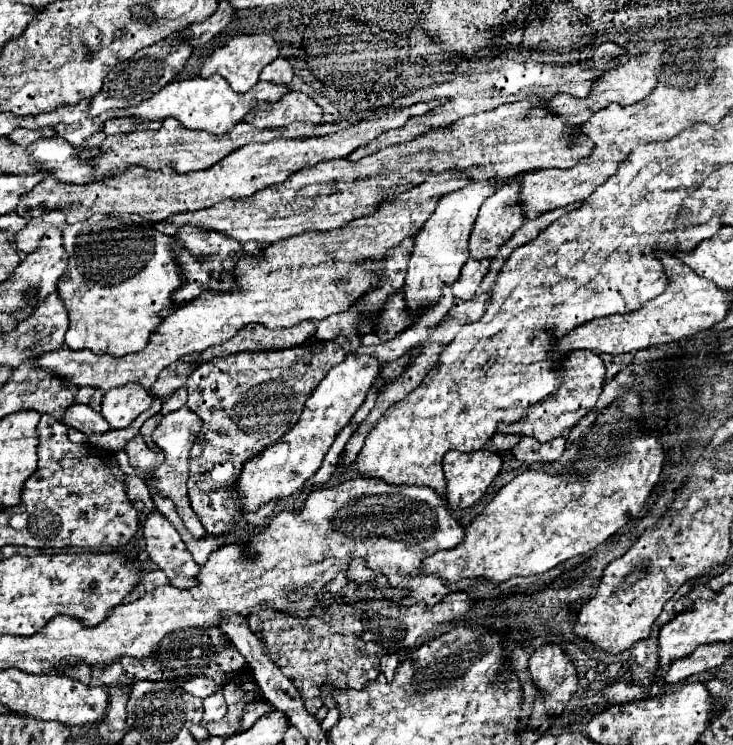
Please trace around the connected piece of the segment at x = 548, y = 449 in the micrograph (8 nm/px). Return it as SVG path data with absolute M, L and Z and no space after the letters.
M521 438L521 442L513 448L513 456L521 460L523 464L545 464L545 462L555 462L561 458L565 450L565 440L553 438L549 442L539 442L535 438Z

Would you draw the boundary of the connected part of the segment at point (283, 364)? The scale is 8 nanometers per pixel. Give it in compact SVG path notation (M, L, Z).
M325 342L319 354L311 354L309 350L303 350L303 346L275 352L239 352L203 362L187 378L187 408L203 420L201 434L189 454L187 488L191 508L207 534L221 536L245 528L263 530L263 526L267 526L277 502L269 502L263 510L255 510L255 514L243 514L243 518L235 522L239 506L235 506L235 500L231 498L231 486L235 486L243 462L249 462L253 454L279 442L279 438L295 426L311 390L315 390L325 374L341 364L345 356L347 352L337 342Z

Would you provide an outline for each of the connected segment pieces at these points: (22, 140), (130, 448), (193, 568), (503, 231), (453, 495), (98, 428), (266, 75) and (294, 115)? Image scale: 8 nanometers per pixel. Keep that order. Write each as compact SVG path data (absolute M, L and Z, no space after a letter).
M19 128L19 130L13 130L7 140L17 144L17 146L29 146L31 142L39 140L39 138L51 138L55 136L55 132L51 128L45 128L45 130L27 130L27 128Z
M135 436L131 442L127 442L125 452L129 456L129 464L145 474L151 474L159 464L163 464L163 452L147 448L141 436Z
M155 508L147 512L143 538L149 558L167 574L173 586L191 588L195 584L199 564L185 550L179 532Z
M507 180L491 198L487 198L479 210L479 216L475 220L473 232L471 232L471 240L469 240L469 250L471 250L471 258L475 260L483 260L483 258L495 258L499 248L515 234L515 230L519 230L519 226L523 224L521 218L521 208L517 202L519 196L519 182L511 182Z
M487 448L477 452L447 452L447 458L443 458L443 470L449 506L453 510L473 506L495 480L501 464L501 456Z
M73 404L71 408L67 408L63 422L87 436L89 434L103 434L103 432L111 430L107 420L99 412L91 410L89 406L83 406L83 404Z
M277 58L273 60L271 64L267 64L261 72L261 80L267 80L267 82L275 82L275 84L285 84L289 86L293 78L293 66L287 58Z
M287 92L275 104L259 104L245 116L257 128L281 128L291 122L321 122L321 108L303 92Z

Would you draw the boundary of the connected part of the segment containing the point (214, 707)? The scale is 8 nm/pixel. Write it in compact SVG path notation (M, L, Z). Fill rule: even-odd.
M215 692L211 696L207 696L203 700L203 706L205 706L205 716L203 716L203 722L213 722L213 720L221 720L227 712L227 702L223 698L223 692Z

